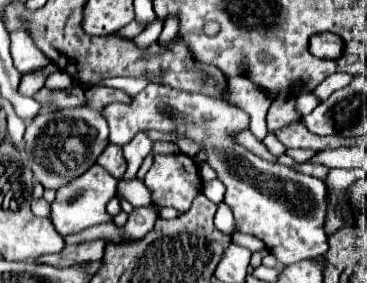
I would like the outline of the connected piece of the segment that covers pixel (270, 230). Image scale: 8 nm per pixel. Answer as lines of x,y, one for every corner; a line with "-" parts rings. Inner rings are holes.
151,83
141,93
137,93
129,105
111,103
103,107
101,115
109,125
109,141
121,147
127,145
139,131
151,129
163,133
179,133
185,139
195,139
195,143
201,145
201,153
207,155
205,163
213,167
217,179
227,189
225,203
235,215
237,231
265,241
267,249
279,259
281,265
315,259
329,249
325,233
325,183
313,175
303,175
293,167
267,163
265,159
251,155
251,151
239,145
235,141
237,133
249,127
249,115
239,107
203,93
189,93

